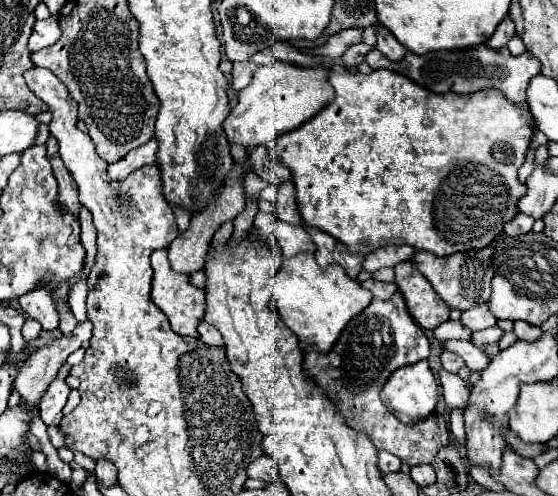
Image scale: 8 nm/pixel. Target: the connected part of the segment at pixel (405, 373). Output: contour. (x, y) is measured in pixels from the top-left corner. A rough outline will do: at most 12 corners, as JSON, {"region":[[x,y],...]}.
{"region":[[420,360],[396,370],[384,402],[404,424],[434,414],[440,386]]}

